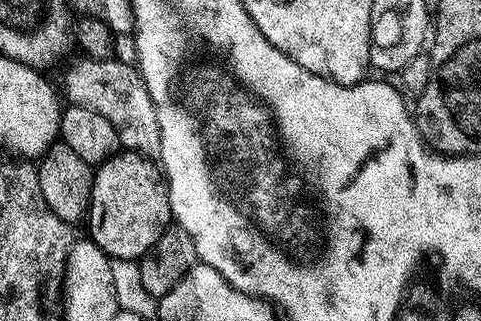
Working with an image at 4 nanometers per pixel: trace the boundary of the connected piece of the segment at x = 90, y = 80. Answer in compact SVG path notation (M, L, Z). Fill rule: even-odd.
M119 60L81 61L66 74L65 101L72 106L83 106L92 108L92 112L100 112L100 116L104 116L104 120L108 120L108 124L112 124L112 128L116 128L118 145L123 151L147 156L157 155L161 148L160 124L156 118L156 108L152 102L152 96L137 65L130 63L129 66L126 62L118 62Z

